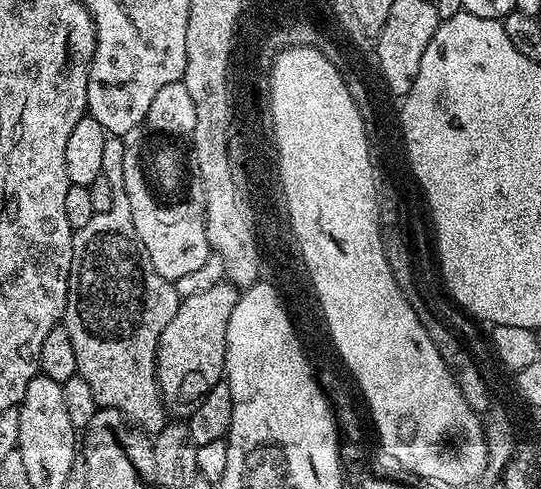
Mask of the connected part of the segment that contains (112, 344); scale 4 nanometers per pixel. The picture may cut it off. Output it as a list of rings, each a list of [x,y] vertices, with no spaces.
[[[110,136],[107,137],[104,144],[104,168],[102,169],[102,174],[114,189],[112,192],[112,208],[108,208],[108,212],[94,213],[92,220],[88,220],[88,224],[84,224],[84,228],[80,228],[74,235],[72,264],[70,265],[70,287],[66,297],[64,325],[68,332],[68,337],[72,339],[72,348],[76,352],[77,374],[85,380],[88,388],[92,388],[92,396],[96,396],[99,407],[116,408],[131,426],[153,436],[159,434],[166,427],[168,421],[166,405],[162,403],[162,393],[156,380],[156,352],[160,344],[160,332],[164,332],[164,328],[168,328],[168,320],[172,320],[172,316],[176,316],[176,308],[180,299],[174,283],[168,281],[164,276],[160,276],[160,272],[156,272],[156,268],[152,268],[152,260],[148,260],[148,252],[144,252],[144,244],[140,240],[140,236],[136,236],[136,224],[132,224],[132,208],[128,208],[128,196],[124,192],[124,155],[128,152],[128,146],[125,146],[122,142],[125,141],[121,137]]]

